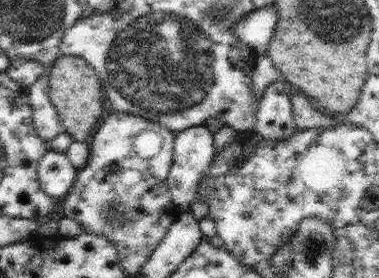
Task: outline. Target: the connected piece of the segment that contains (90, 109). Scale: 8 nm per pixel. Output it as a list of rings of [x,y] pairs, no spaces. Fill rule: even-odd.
[[[73,54],[57,55],[49,69],[49,97],[56,107],[63,131],[73,136],[73,140],[85,142],[91,135],[93,125],[103,114],[101,80],[89,62]]]

